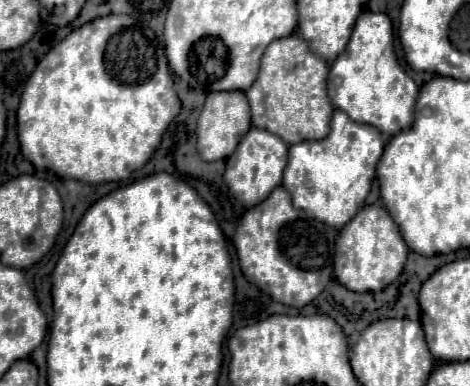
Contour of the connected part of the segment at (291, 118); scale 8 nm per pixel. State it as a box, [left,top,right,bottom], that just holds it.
[247,33,333,145]

